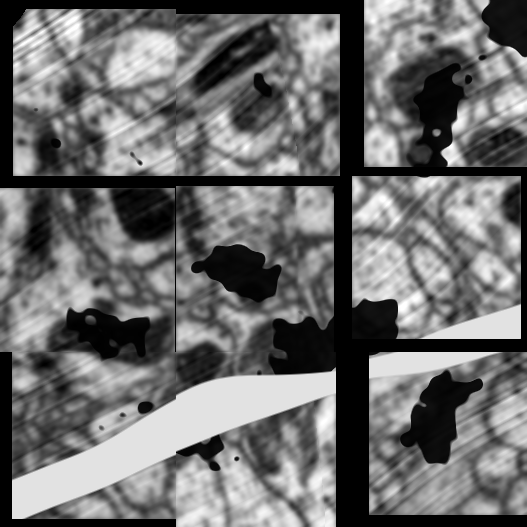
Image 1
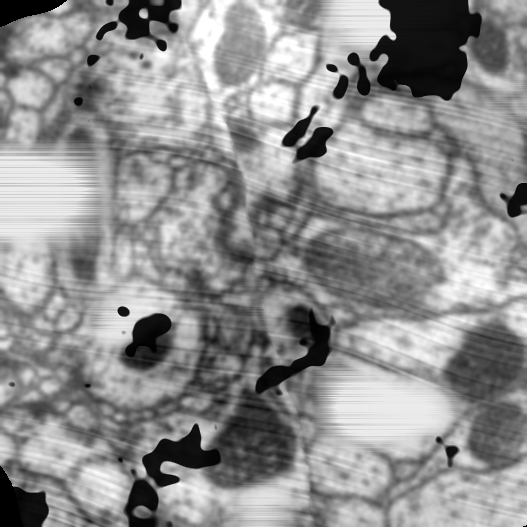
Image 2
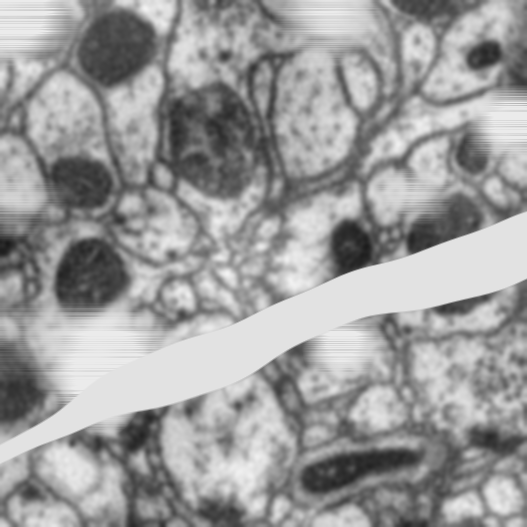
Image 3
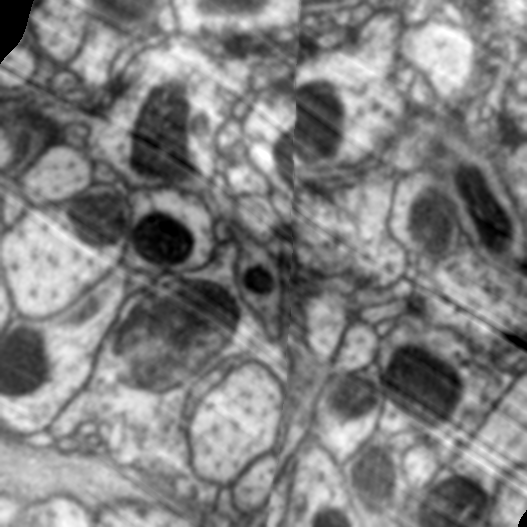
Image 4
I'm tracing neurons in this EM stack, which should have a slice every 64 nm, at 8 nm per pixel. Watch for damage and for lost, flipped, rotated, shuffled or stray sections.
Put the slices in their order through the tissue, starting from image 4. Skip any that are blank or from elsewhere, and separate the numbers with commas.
4, 1, 2, 3

